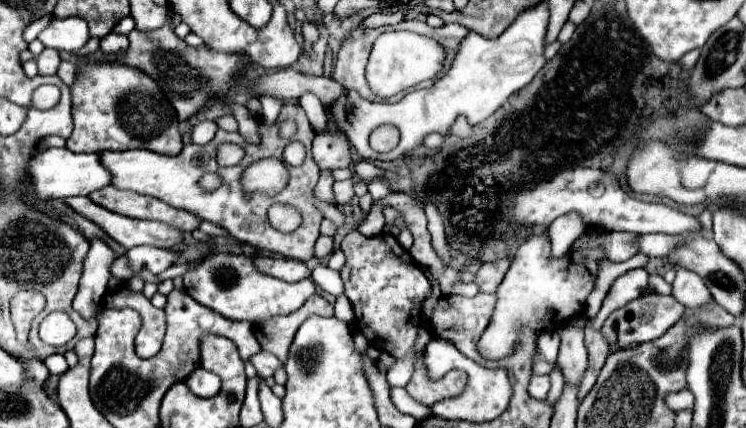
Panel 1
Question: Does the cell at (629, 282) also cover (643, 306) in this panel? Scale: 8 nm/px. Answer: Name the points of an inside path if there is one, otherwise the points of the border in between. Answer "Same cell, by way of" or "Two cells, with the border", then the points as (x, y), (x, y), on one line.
Two cells, with the border (600, 331), (603, 327), (603, 322), (605, 322), (612, 311), (626, 306), (629, 302), (639, 298), (639, 296), (644, 295), (648, 291)

